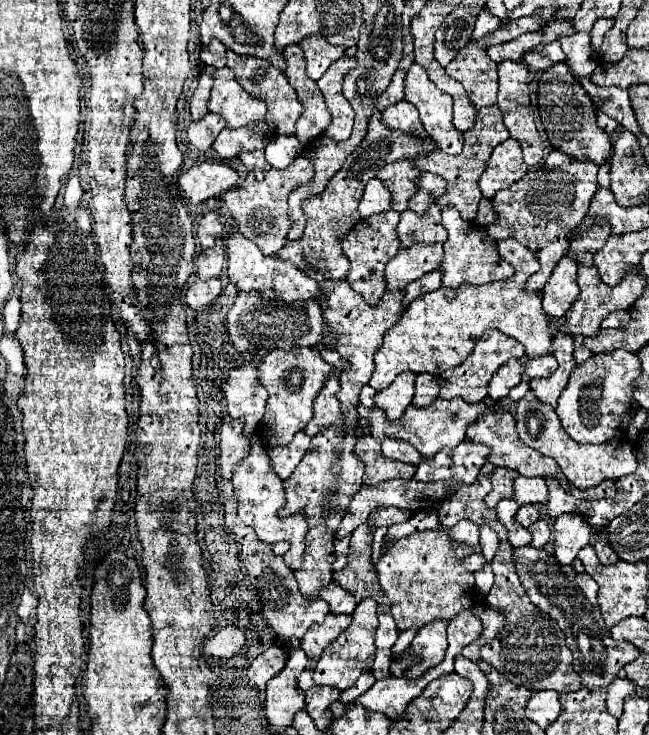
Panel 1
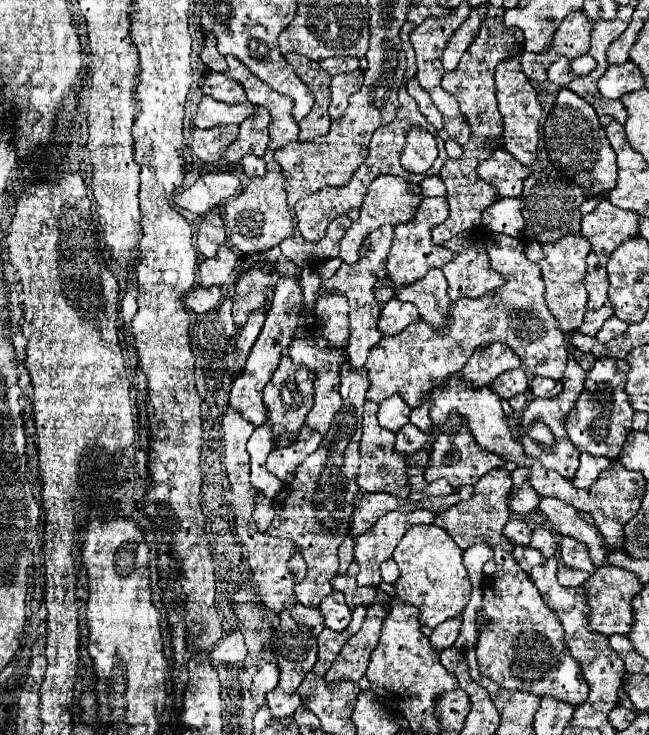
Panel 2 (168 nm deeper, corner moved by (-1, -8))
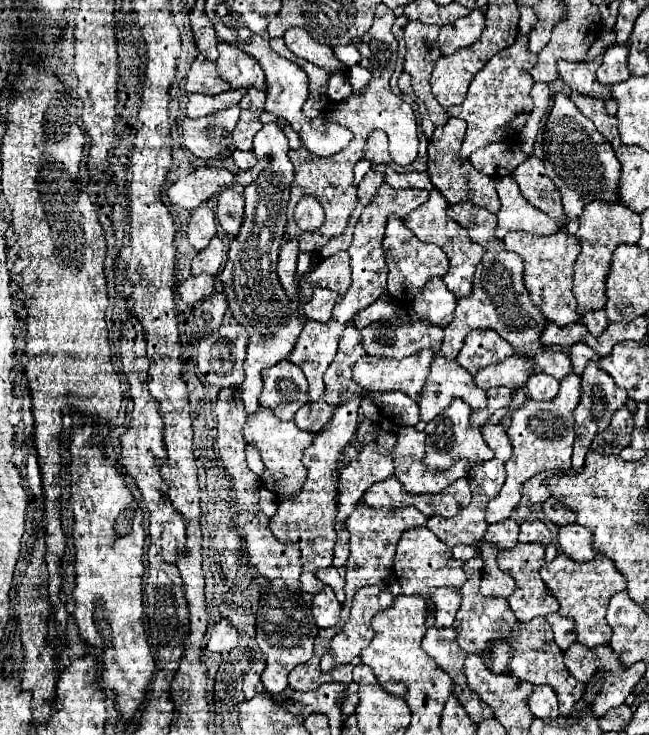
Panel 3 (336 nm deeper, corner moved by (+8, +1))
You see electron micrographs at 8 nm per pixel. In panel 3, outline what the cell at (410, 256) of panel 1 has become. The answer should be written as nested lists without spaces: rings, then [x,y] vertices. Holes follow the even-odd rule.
[[[438,278],[438,280],[430,280],[426,292],[416,296],[412,307],[414,312],[418,312],[418,316],[422,316],[424,320],[430,320],[440,328],[446,328],[452,322],[456,302],[458,298],[452,292],[448,292],[442,278]]]

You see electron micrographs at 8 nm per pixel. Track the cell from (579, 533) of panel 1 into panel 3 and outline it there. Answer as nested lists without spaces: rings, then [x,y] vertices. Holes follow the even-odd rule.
[[[568,524],[566,528],[560,528],[558,532],[558,544],[566,556],[572,560],[592,560],[596,558],[596,548],[592,546],[592,532],[588,528],[582,528],[580,524]]]

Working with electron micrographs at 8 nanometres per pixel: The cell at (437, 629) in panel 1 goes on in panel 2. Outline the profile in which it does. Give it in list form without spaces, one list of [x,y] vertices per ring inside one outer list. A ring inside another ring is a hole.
[[[461,615],[459,617],[451,617],[451,621],[443,621],[443,625],[437,625],[429,637],[433,649],[437,653],[441,653],[443,649],[447,649],[449,645],[455,643],[457,635],[459,635],[459,627],[461,627]]]

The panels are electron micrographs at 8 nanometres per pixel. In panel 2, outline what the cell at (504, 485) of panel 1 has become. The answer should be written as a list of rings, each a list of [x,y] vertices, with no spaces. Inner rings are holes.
[[[523,483],[519,489],[513,489],[509,495],[509,509],[513,513],[521,513],[521,515],[529,515],[537,509],[539,503],[539,493],[535,493],[535,489],[531,489],[531,485]]]

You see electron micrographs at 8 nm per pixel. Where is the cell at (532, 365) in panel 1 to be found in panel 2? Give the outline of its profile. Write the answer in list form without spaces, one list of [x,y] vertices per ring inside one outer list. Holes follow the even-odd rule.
[[[533,377],[529,383],[529,389],[535,397],[555,397],[557,393],[561,393],[563,385],[561,385],[561,381],[555,381],[555,379]]]

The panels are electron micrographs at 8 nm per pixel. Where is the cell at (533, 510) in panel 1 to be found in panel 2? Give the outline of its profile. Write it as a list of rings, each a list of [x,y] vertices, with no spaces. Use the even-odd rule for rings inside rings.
[[[511,519],[505,529],[503,529],[503,535],[507,539],[511,539],[513,543],[519,543],[519,545],[529,545],[529,537],[531,537],[531,529],[525,521],[521,519]]]

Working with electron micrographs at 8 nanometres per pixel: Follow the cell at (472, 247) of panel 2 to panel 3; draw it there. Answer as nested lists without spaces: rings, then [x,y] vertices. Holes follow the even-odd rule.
[[[434,188],[434,190],[430,192],[428,202],[422,204],[422,206],[418,206],[414,212],[410,212],[410,214],[404,218],[404,224],[418,236],[418,240],[422,240],[422,242],[432,242],[432,244],[440,246],[440,248],[446,252],[446,256],[448,256],[448,260],[450,260],[450,270],[448,270],[448,274],[446,274],[442,280],[446,282],[448,290],[454,292],[456,298],[466,298],[466,296],[470,296],[470,292],[472,292],[474,268],[476,268],[476,264],[480,262],[480,258],[484,256],[484,248],[478,246],[478,244],[474,244],[474,242],[466,236],[466,230],[464,230],[460,224],[456,224],[454,220],[448,218],[448,206],[448,200],[442,196],[442,192]]]

